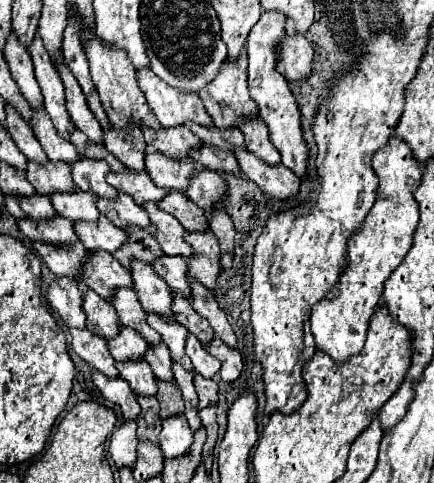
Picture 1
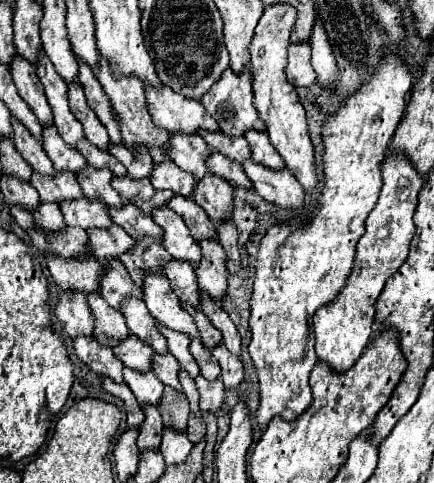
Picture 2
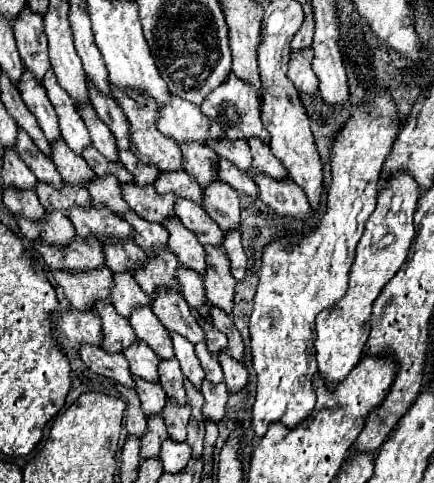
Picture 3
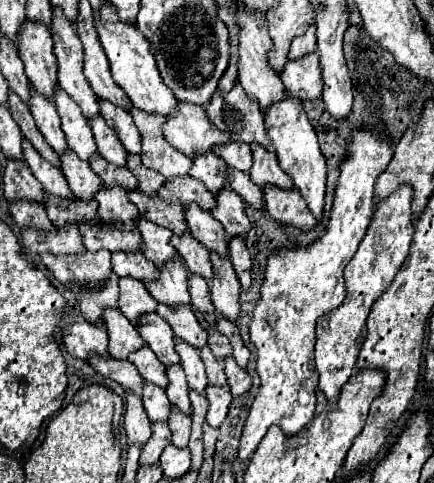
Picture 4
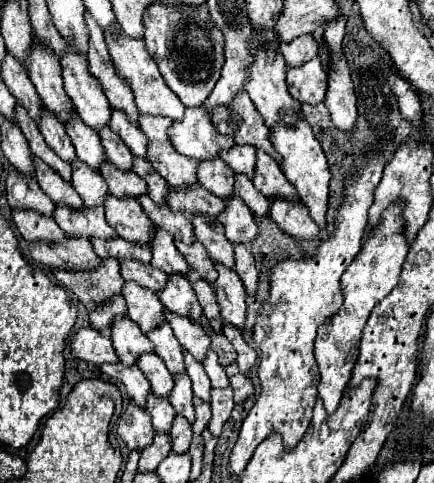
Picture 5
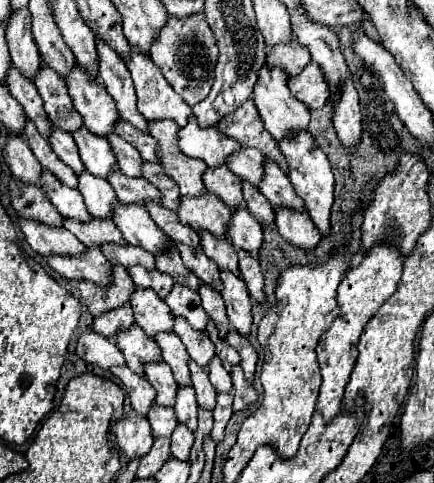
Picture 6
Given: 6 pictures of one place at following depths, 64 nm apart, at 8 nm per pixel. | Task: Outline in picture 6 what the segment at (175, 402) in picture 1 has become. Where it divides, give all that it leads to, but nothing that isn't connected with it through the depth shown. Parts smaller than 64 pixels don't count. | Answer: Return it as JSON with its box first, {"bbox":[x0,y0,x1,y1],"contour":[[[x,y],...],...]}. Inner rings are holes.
{"bbox":[172,424,194,462],"contour":[[[178,424],[176,432],[172,432],[172,458],[180,462],[188,462],[192,444],[194,444],[194,434],[188,430],[188,426]]]}

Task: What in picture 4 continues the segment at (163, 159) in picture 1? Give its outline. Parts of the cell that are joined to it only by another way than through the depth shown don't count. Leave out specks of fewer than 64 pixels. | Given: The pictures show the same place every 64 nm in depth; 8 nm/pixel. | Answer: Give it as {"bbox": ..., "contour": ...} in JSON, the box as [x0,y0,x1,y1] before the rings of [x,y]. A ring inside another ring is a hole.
{"bbox":[158,176,216,212],"contour":[[[180,176],[180,180],[170,180],[164,184],[164,188],[160,188],[158,196],[162,200],[172,200],[178,198],[184,206],[196,202],[202,210],[210,212],[216,206],[216,196],[212,192],[208,192],[204,188],[204,184],[200,184],[198,180],[190,178],[190,176]]]}

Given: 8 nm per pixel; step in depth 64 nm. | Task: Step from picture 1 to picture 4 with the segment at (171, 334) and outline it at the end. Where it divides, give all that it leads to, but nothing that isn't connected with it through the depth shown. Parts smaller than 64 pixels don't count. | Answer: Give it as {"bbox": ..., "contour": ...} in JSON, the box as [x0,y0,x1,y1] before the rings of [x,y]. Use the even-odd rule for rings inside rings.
{"bbox":[176,340,208,394],"contour":[[[176,340],[176,352],[180,354],[182,368],[184,368],[186,378],[188,378],[188,386],[192,390],[196,390],[198,394],[204,394],[204,390],[208,386],[208,378],[206,378],[204,364],[202,364],[198,352],[192,346],[184,344],[182,340]]]}

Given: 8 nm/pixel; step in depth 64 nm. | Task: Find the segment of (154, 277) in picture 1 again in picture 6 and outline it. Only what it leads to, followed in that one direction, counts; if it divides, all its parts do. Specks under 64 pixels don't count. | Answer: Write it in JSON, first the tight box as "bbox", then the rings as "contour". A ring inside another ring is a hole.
{"bbox":[174,318,216,370],"contour":[[[176,318],[174,322],[174,334],[180,336],[180,340],[184,342],[186,350],[190,352],[190,358],[200,364],[202,368],[208,370],[208,364],[210,360],[216,356],[216,350],[214,350],[214,344],[210,342],[208,334],[206,332],[200,332],[200,330],[194,330],[186,320],[182,318]]]}

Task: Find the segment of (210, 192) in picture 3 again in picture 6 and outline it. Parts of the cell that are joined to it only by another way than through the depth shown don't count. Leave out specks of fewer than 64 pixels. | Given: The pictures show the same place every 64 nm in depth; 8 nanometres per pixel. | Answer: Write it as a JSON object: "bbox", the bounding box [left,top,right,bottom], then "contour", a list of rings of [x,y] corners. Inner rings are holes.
{"bbox":[230,206,264,258],"contour":[[[240,206],[230,220],[230,238],[236,250],[246,250],[254,258],[258,258],[264,246],[264,228],[254,216],[250,216],[244,206]]]}

